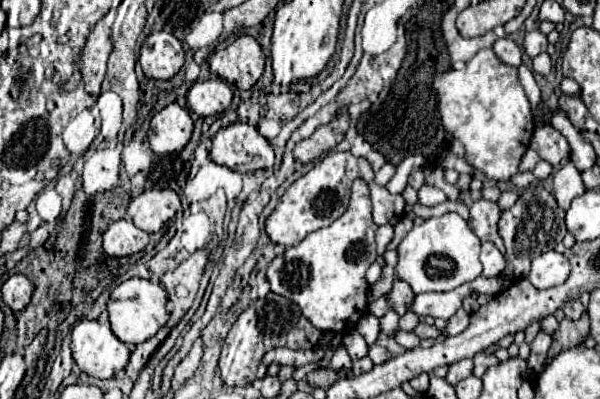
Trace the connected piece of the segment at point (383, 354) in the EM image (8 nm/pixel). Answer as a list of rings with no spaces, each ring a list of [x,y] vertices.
[[[374,344],[374,346],[370,348],[370,352],[368,352],[368,358],[370,358],[374,364],[382,364],[382,362],[386,362],[386,360],[390,358],[390,352],[388,352],[384,346]]]

